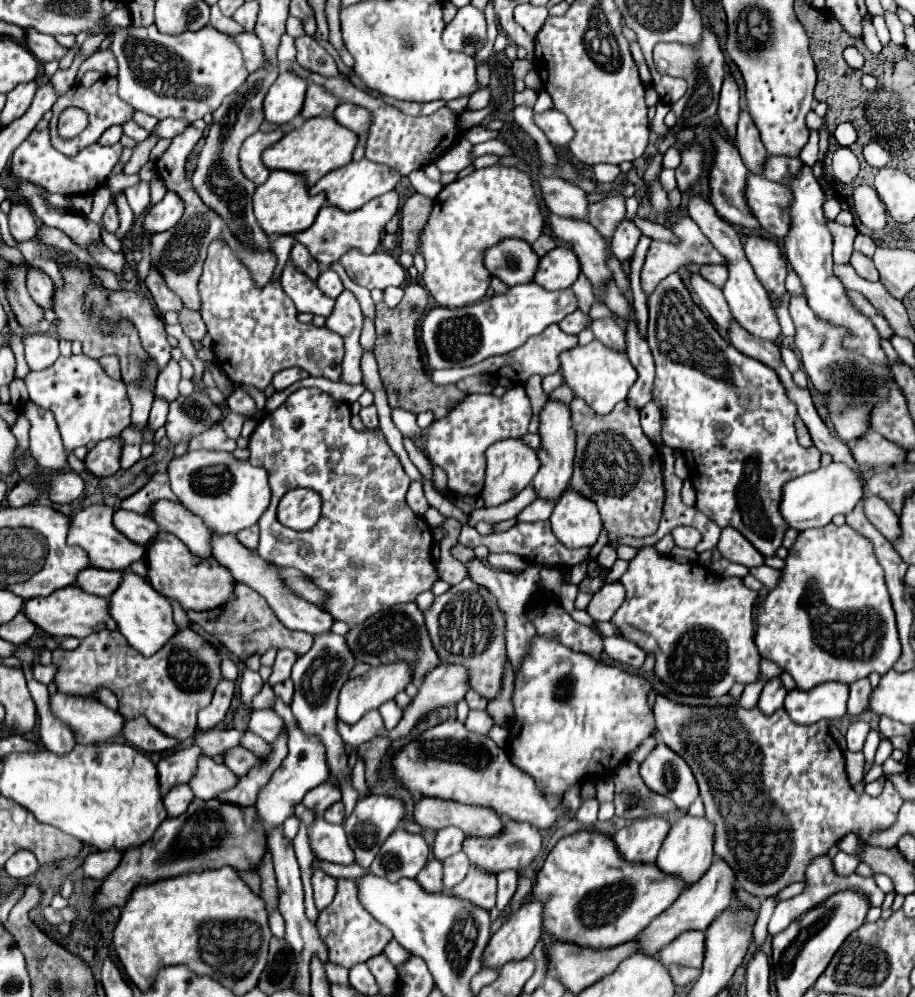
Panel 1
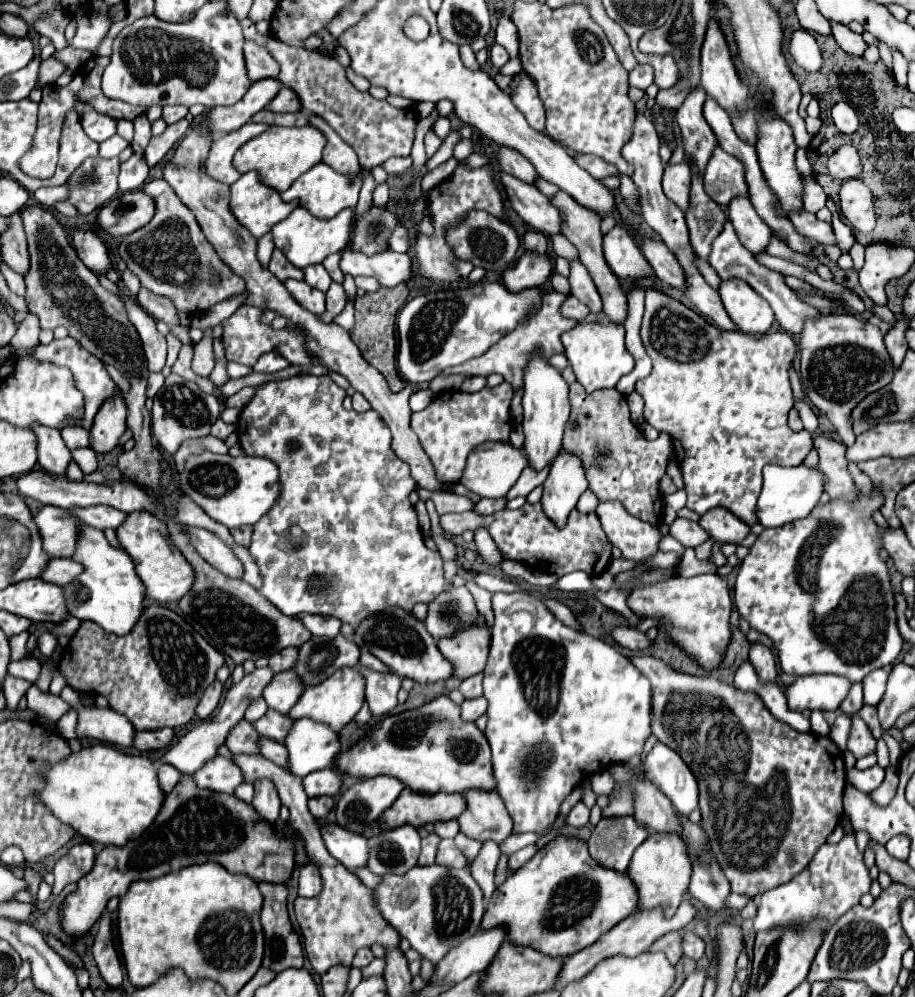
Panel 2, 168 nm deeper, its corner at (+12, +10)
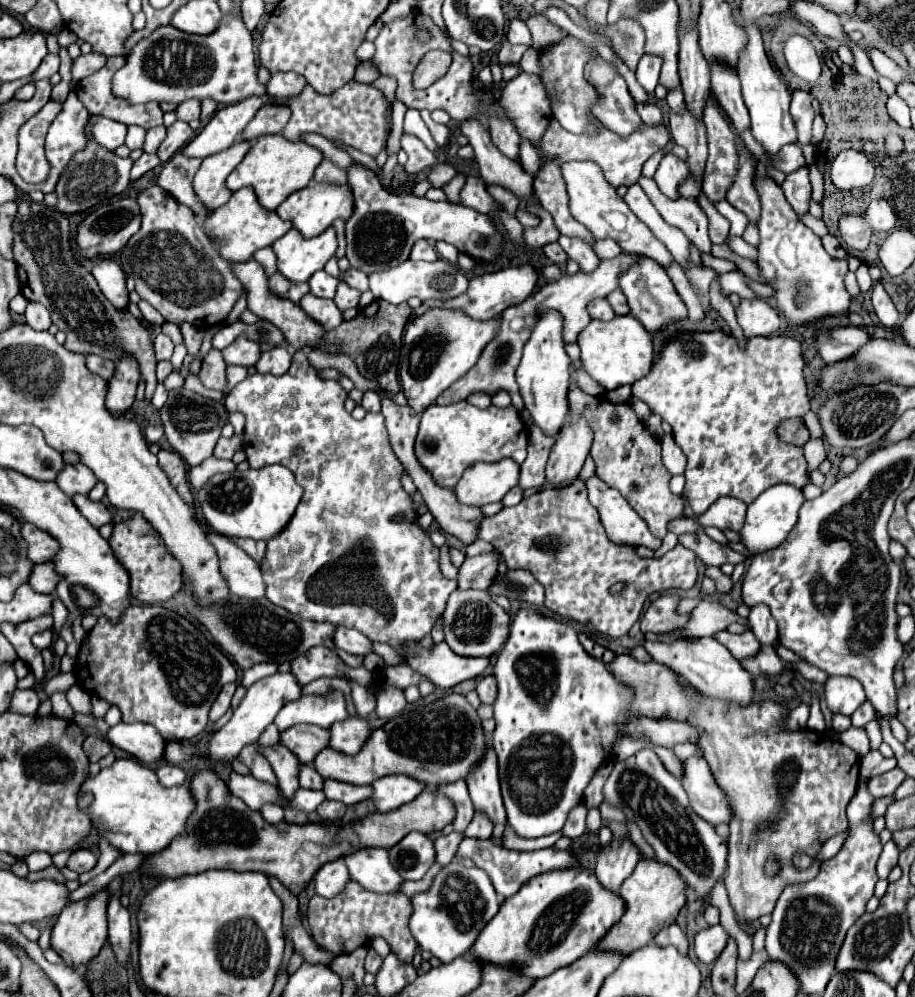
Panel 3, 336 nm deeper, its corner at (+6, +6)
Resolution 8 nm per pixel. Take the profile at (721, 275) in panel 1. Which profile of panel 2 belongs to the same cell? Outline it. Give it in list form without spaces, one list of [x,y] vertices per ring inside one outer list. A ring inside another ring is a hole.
[[[692,164],[692,188],[690,188],[690,206],[686,210],[686,222],[690,228],[692,248],[700,258],[710,254],[712,240],[722,232],[726,214],[724,210],[704,192],[702,178],[698,168]]]

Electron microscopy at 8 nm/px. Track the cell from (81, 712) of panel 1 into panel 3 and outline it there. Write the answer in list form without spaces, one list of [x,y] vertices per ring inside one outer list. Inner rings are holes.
[[[120,722],[112,726],[106,734],[106,740],[112,746],[128,752],[142,764],[158,762],[162,758],[162,750],[166,744],[166,740],[158,734],[154,726],[140,724],[140,722],[134,722],[134,724]]]

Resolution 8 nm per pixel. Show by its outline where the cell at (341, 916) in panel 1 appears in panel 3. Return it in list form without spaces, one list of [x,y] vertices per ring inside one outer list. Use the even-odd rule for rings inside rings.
[[[350,880],[344,888],[334,898],[310,898],[308,904],[308,926],[314,942],[318,948],[330,952],[332,956],[342,956],[342,954],[352,954],[356,948],[366,946],[374,936],[382,936],[388,944],[390,950],[406,964],[412,962],[414,952],[418,948],[416,940],[412,938],[408,930],[408,916],[410,916],[410,898],[392,892],[392,894],[376,894],[366,888],[362,888],[358,882]]]

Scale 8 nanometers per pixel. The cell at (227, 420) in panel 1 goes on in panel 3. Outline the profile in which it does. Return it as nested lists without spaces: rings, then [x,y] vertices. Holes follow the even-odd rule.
[[[234,434],[232,438],[220,438],[216,448],[214,448],[214,456],[218,458],[232,458],[236,450],[242,448],[242,436]]]

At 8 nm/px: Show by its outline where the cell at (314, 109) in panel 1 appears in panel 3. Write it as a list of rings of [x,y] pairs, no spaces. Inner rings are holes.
[[[266,104],[264,108],[258,110],[258,114],[254,116],[254,120],[250,120],[250,124],[244,128],[242,138],[244,140],[256,140],[264,134],[278,134],[284,130],[286,122],[290,118],[290,108],[284,104]]]

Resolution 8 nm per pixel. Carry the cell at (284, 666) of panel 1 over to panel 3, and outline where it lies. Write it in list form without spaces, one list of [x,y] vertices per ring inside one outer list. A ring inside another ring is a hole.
[[[322,646],[310,648],[310,652],[292,660],[290,672],[296,676],[298,684],[308,684],[322,676],[350,676],[360,684],[366,684],[370,678],[374,678],[374,674],[368,672],[366,668],[346,666],[332,650]]]

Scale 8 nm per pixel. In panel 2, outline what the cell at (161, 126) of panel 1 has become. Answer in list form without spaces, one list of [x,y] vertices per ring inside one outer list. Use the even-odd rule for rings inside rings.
[[[164,106],[162,118],[166,120],[166,124],[174,124],[174,122],[182,120],[186,114],[188,114],[186,106]]]

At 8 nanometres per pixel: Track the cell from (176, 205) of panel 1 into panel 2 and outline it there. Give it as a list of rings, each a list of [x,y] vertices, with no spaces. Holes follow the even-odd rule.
[[[142,190],[124,192],[100,208],[96,226],[106,230],[112,238],[120,238],[146,226],[152,212],[154,204],[150,196],[144,196]]]

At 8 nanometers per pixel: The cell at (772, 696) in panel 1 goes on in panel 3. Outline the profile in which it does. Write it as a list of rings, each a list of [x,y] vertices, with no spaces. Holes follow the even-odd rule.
[[[758,604],[750,610],[750,616],[748,616],[748,622],[750,622],[750,628],[752,628],[752,634],[758,638],[758,642],[762,646],[772,646],[776,640],[778,640],[778,632],[776,632],[776,622],[768,610],[768,606],[764,604]]]

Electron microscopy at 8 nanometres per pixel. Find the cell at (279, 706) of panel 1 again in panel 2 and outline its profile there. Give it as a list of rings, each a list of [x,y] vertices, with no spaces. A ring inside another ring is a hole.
[[[302,718],[294,722],[284,746],[290,754],[290,772],[304,778],[332,764],[332,758],[340,752],[340,734],[324,722]]]

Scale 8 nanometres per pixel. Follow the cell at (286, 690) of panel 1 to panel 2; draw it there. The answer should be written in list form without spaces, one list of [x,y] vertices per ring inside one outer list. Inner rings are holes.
[[[296,670],[280,672],[274,676],[272,684],[268,684],[268,688],[264,690],[264,700],[272,710],[286,714],[288,708],[292,708],[292,704],[296,704],[296,700],[302,696],[304,688],[306,686],[296,674]]]

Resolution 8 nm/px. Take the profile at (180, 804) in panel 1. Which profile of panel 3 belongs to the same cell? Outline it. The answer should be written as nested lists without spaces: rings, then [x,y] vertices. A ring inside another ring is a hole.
[[[162,764],[156,768],[156,776],[160,780],[162,786],[178,786],[178,784],[184,784],[186,782],[186,774],[182,768],[174,766],[174,764]]]

